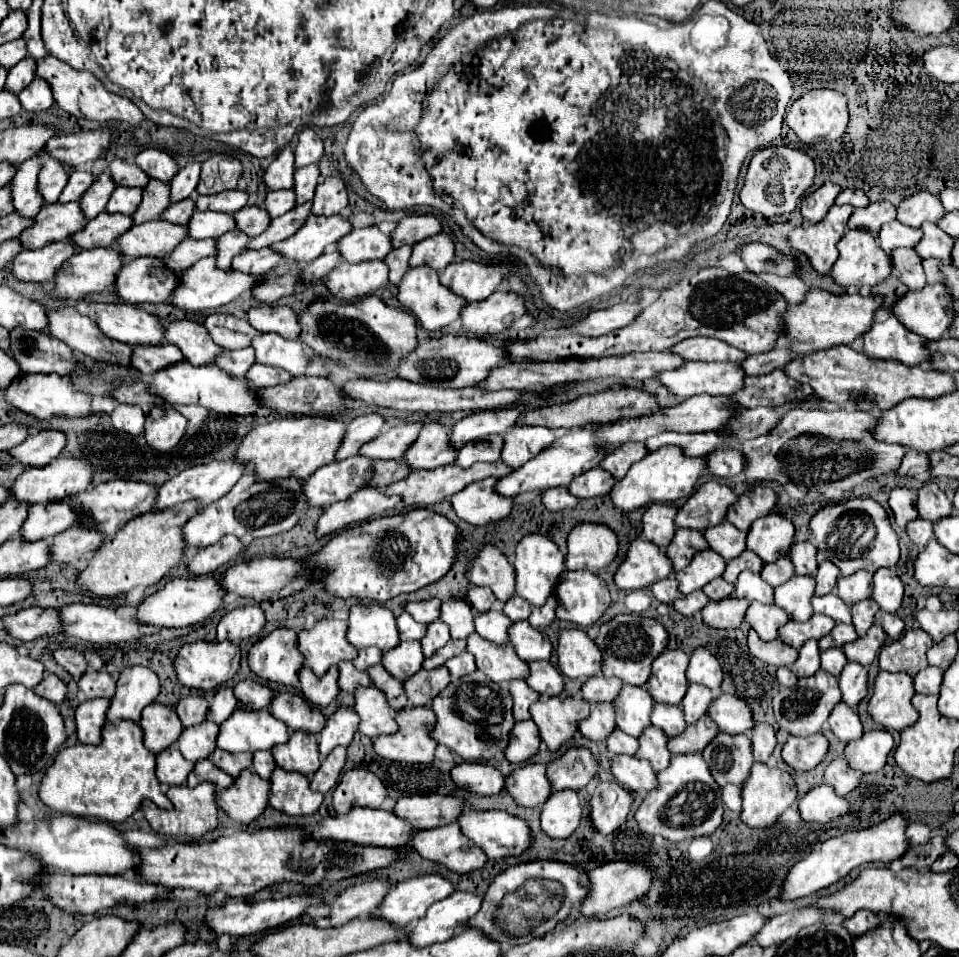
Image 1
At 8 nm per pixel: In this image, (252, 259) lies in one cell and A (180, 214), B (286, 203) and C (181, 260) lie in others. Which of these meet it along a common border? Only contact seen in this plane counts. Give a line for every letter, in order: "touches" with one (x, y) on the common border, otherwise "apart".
A: apart
B: apart
C: apart

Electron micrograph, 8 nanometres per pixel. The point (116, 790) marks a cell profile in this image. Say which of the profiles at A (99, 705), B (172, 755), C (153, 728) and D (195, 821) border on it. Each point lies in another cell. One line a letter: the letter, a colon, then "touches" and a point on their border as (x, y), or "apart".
A: touches (101, 737)
B: touches (156, 775)
C: touches (142, 740)
D: touches (158, 805)

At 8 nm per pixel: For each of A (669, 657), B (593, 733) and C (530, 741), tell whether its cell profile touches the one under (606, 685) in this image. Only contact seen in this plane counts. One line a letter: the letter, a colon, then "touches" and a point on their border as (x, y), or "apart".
A: apart
B: touches (602, 701)
C: apart

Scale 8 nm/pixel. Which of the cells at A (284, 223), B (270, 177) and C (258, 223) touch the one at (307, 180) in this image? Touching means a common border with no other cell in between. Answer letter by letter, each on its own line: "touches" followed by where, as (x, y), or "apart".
A: touches (303, 203)
B: touches (293, 178)
C: apart

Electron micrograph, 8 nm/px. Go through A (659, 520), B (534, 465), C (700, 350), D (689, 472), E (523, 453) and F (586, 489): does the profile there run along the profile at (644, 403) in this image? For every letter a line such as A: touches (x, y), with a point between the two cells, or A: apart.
A: apart
B: touches (580, 426)
C: apart
D: apart
E: touches (537, 425)
F: apart

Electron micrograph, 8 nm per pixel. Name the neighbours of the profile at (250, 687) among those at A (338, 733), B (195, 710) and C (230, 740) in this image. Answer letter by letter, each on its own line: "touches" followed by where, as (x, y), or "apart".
A: apart
B: apart
C: touches (251, 709)

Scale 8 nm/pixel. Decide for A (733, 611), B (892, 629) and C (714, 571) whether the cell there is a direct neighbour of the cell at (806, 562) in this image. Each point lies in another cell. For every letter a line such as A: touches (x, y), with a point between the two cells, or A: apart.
A: apart
B: apart
C: apart

